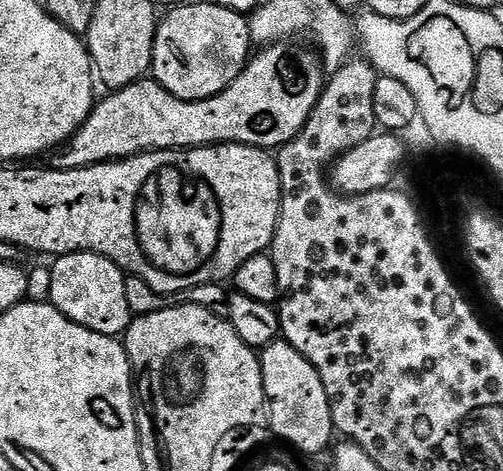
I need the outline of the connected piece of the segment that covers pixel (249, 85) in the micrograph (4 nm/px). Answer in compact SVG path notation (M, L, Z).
M291 41L273 43L252 54L242 73L221 93L201 101L185 101L173 97L154 78L144 77L133 85L111 91L92 107L89 117L66 143L56 147L46 156L45 163L53 171L72 171L92 167L98 163L110 163L127 159L145 151L178 151L192 147L210 147L217 143L244 143L250 147L278 149L290 139L295 139L306 125L311 110L319 103L319 94L325 86L325 74L319 68L319 59L303 47L294 47Z

